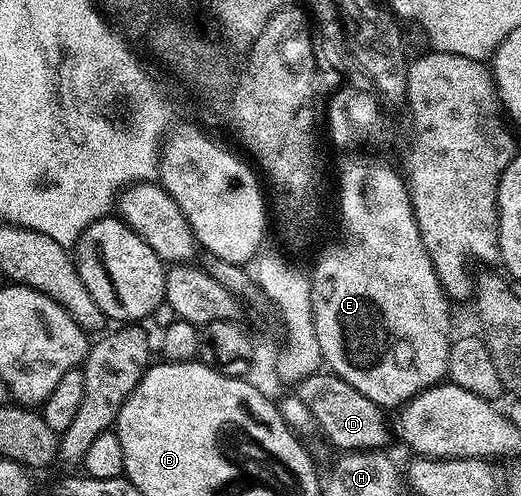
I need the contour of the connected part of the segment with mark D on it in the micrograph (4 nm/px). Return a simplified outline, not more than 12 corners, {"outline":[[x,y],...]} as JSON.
{"outline":[[318,371],[296,391],[342,452],[381,451],[386,410]]}

